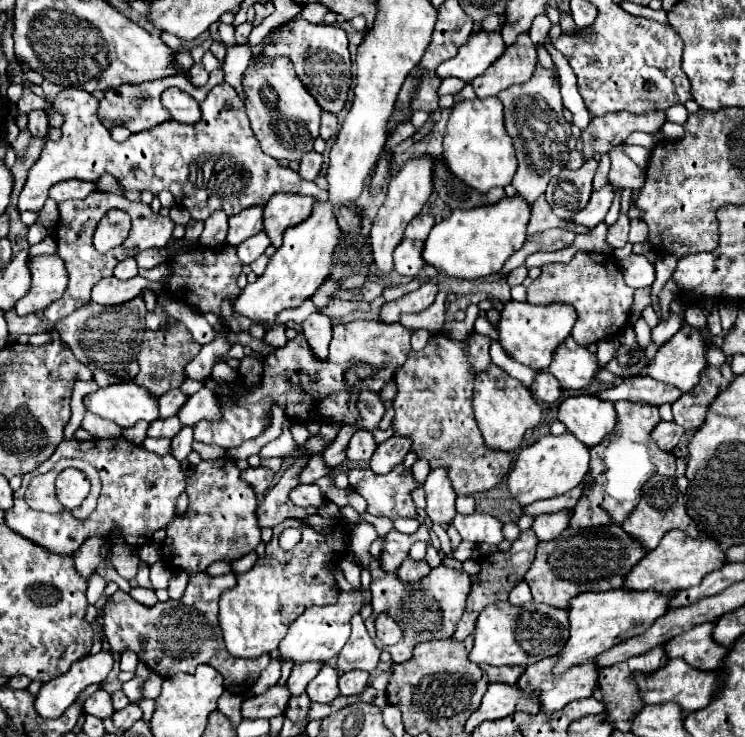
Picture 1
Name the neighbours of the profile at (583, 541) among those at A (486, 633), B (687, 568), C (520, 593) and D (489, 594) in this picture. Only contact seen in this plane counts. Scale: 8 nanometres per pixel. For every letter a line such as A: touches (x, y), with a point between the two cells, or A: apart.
A: touches (548, 604)
B: touches (634, 567)
C: touches (529, 588)
D: touches (532, 561)

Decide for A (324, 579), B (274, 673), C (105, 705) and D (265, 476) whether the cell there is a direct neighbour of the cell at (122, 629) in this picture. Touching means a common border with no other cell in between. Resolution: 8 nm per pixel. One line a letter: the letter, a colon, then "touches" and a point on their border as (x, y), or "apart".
A: touches (221, 630)
B: touches (262, 670)
C: apart
D: apart

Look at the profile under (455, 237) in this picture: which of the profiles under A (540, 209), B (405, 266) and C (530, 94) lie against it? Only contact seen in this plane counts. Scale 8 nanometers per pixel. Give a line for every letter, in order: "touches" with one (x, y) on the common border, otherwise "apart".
A: touches (529, 220)
B: touches (422, 254)
C: touches (524, 199)

